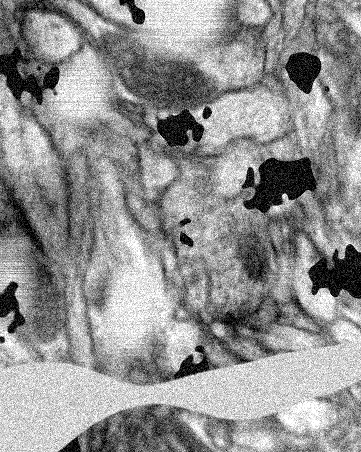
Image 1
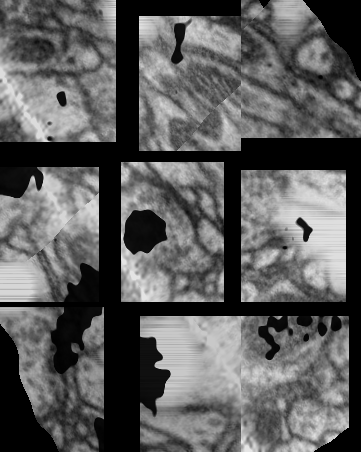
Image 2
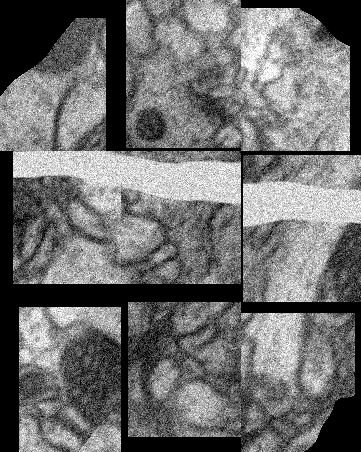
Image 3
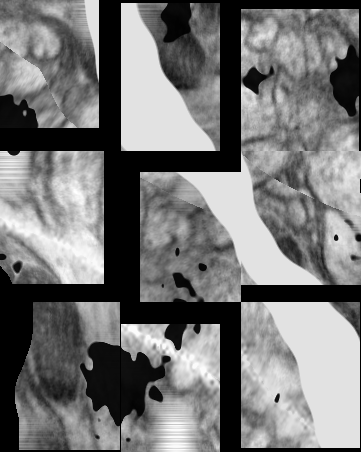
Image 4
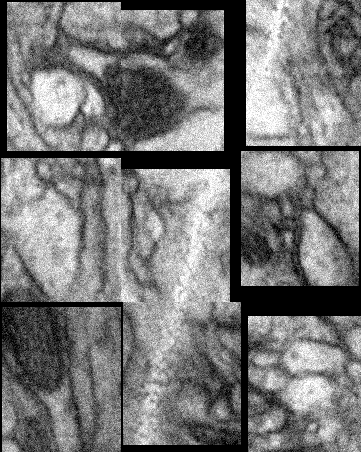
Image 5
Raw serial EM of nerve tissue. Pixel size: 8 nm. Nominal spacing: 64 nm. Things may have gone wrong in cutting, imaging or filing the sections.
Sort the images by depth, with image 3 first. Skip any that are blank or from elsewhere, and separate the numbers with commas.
3, 4, 5, 1, 2

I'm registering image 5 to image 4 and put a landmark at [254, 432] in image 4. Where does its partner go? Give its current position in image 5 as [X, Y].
[271, 408]

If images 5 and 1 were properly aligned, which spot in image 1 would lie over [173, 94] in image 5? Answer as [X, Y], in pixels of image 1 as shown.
[202, 78]

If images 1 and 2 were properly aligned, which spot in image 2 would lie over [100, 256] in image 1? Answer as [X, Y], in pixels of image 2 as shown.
[232, 143]

